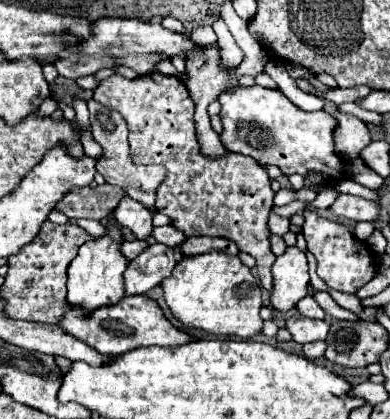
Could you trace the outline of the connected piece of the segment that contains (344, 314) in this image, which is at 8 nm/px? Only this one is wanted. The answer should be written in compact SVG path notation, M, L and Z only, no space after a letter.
M315 292L313 294L313 298L317 300L317 304L329 314L329 316L333 316L333 318L339 318L339 320L357 320L357 316L353 314L353 312L349 312L349 310L345 310L345 308L341 308L333 298L331 298L331 294L329 292Z

